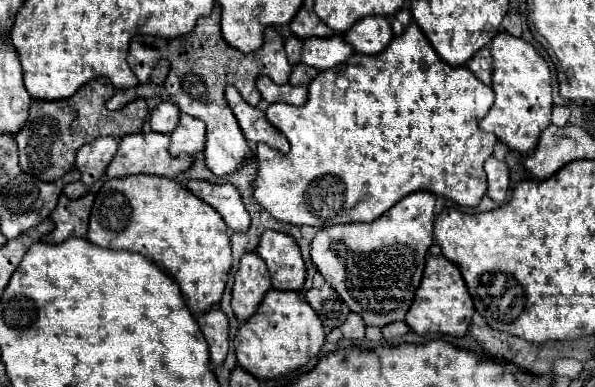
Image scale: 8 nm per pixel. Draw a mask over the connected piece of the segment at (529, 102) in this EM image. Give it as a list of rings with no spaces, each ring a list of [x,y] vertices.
[[[507,31],[495,35],[489,45],[493,57],[493,91],[495,103],[489,113],[479,121],[483,131],[493,133],[509,149],[529,153],[537,147],[543,129],[551,123],[551,69],[547,61],[535,51],[533,45]]]

